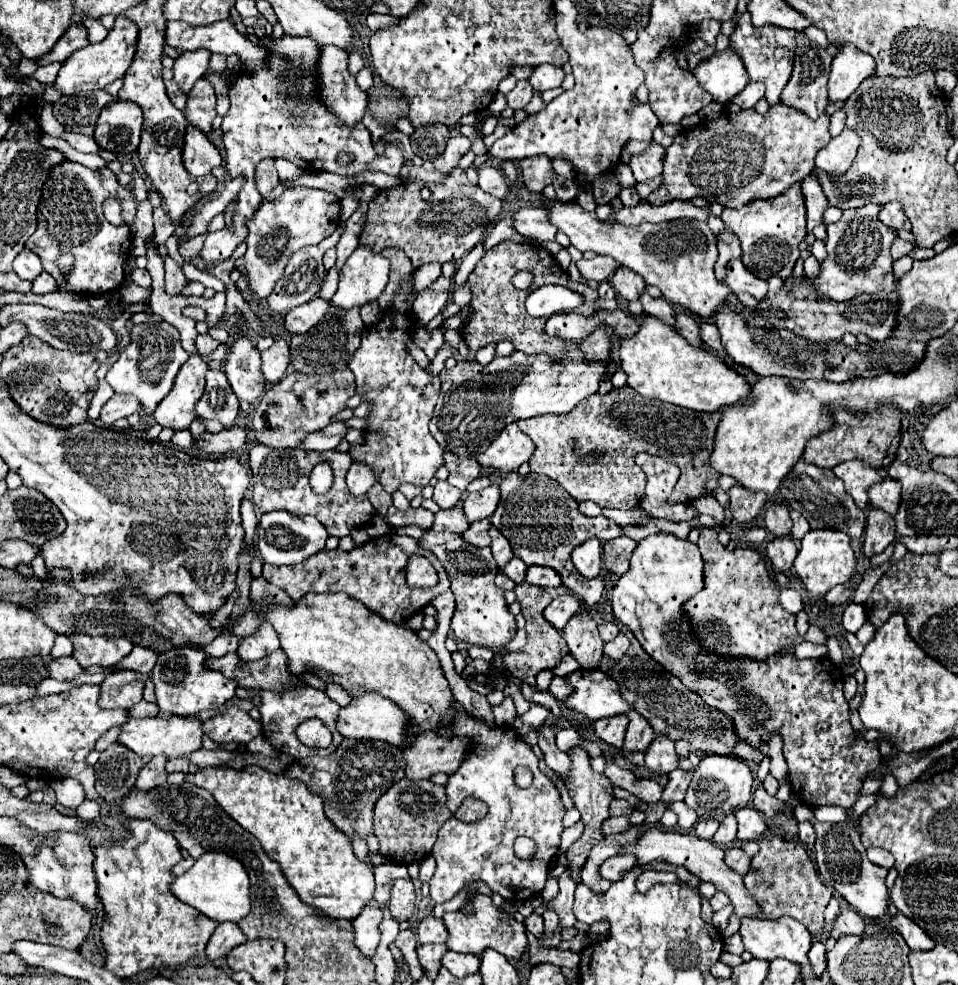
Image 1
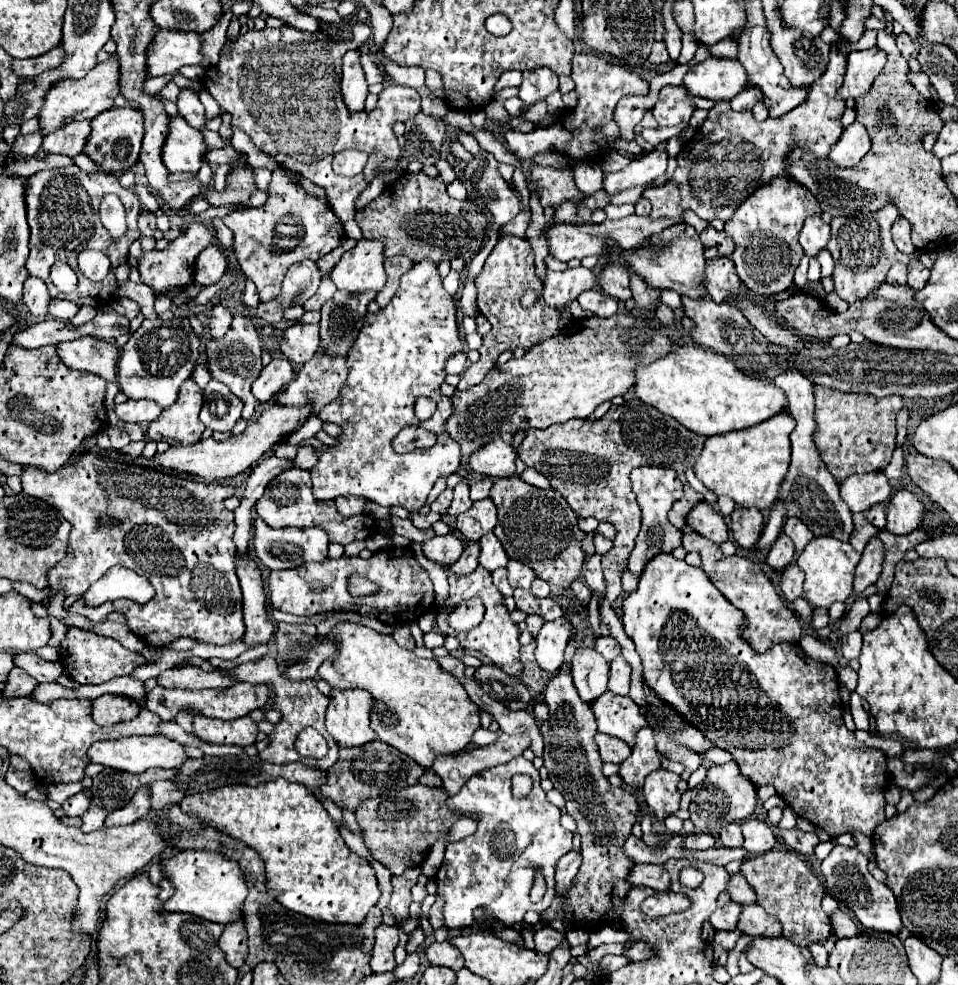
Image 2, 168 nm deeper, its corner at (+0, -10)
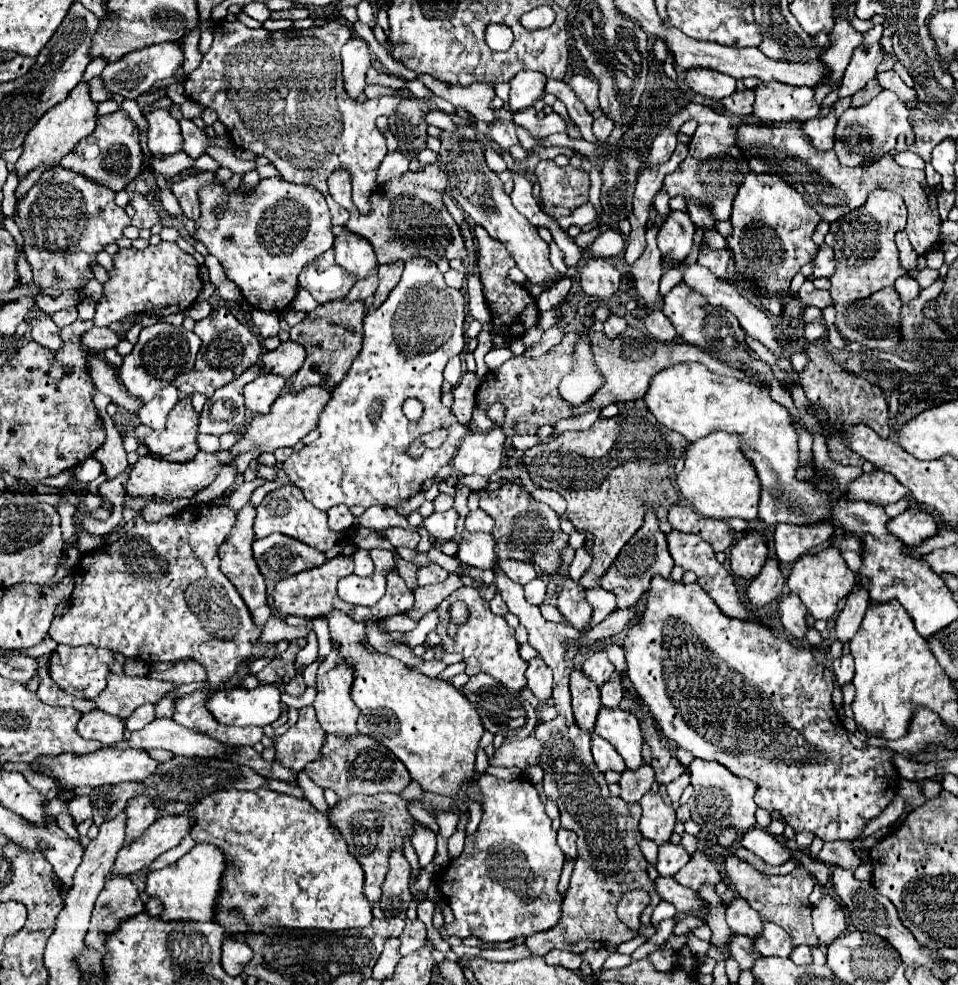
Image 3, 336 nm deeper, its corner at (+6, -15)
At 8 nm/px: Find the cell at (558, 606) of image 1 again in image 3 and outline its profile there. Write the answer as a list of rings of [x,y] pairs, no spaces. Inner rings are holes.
[[[540,655],[528,661],[526,679],[528,679],[528,689],[538,697],[540,703],[546,703],[552,695],[552,675],[550,667],[546,667],[546,661]]]

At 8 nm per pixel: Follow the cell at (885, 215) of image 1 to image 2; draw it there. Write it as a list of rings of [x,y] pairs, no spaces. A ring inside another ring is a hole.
[[[898,218],[898,222],[892,226],[892,236],[894,236],[894,244],[904,252],[904,254],[912,254],[916,248],[910,240],[910,222],[906,218]]]

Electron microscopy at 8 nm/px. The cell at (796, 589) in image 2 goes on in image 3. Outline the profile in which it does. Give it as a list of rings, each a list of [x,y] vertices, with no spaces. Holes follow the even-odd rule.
[[[784,593],[778,599],[778,613],[780,613],[780,621],[782,625],[798,639],[804,639],[806,627],[808,627],[808,619],[806,619],[806,607],[800,603],[800,599],[796,595]]]

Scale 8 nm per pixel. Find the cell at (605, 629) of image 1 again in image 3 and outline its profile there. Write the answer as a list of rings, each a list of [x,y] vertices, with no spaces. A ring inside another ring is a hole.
[[[596,651],[596,653],[592,653],[592,655],[586,657],[586,661],[582,665],[582,671],[586,673],[586,677],[590,677],[600,687],[600,685],[604,685],[612,677],[614,665],[606,657],[606,653]]]

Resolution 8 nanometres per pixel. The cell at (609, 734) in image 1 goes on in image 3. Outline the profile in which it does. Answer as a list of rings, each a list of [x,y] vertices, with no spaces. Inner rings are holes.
[[[592,735],[592,755],[602,773],[608,769],[622,773],[626,769],[624,759],[618,755],[618,751],[606,739],[602,739],[598,735]]]

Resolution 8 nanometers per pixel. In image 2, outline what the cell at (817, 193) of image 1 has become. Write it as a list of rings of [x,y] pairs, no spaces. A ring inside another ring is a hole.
[[[810,216],[804,222],[804,228],[800,232],[800,244],[806,252],[806,256],[808,258],[818,256],[818,252],[826,248],[828,240],[830,240],[830,226],[824,224],[820,216]]]

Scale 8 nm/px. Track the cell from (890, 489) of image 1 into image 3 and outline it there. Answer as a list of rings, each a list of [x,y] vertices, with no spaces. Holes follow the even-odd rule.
[[[910,507],[898,517],[888,521],[888,531],[898,539],[902,539],[902,543],[906,545],[918,545],[922,543],[922,539],[932,537],[938,531],[938,523],[924,509]]]

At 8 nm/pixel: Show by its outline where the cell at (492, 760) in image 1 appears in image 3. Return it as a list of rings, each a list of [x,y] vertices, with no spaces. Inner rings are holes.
[[[478,775],[472,785],[482,793],[482,821],[478,831],[466,837],[460,857],[450,861],[450,865],[440,871],[440,877],[436,877],[438,891],[454,911],[454,921],[446,925],[446,933],[462,939],[474,935],[482,941],[508,941],[554,927],[560,919],[562,905],[558,879],[564,865],[564,853],[556,845],[556,831],[552,829],[552,821],[544,811],[536,787],[526,779],[502,781],[494,775]]]

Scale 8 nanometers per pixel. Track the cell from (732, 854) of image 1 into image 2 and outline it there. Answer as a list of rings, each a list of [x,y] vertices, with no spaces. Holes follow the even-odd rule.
[[[732,874],[730,876],[728,894],[730,894],[732,902],[736,902],[740,906],[756,904],[756,892],[752,892],[752,888],[748,886],[748,882],[746,882],[746,878],[742,874]]]

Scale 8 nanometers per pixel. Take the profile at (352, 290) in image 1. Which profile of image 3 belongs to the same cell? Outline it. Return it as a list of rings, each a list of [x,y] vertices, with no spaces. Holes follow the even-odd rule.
[[[344,231],[340,237],[336,237],[334,249],[338,265],[350,271],[354,279],[366,279],[372,271],[378,269],[378,261],[370,243],[350,231]]]

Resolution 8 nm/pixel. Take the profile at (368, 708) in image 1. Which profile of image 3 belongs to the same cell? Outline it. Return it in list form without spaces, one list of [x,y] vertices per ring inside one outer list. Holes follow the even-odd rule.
[[[332,651],[322,665],[318,667],[318,677],[316,677],[316,701],[314,701],[314,709],[316,709],[316,717],[320,727],[326,733],[334,733],[334,735],[344,735],[344,737],[354,737],[358,735],[356,729],[356,719],[360,715],[356,703],[350,699],[350,683],[352,683],[352,669],[344,663],[342,657],[338,657],[336,651]]]

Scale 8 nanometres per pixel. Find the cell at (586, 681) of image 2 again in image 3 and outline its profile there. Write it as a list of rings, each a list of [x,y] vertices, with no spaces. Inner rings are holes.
[[[574,667],[574,671],[570,673],[570,693],[576,723],[586,731],[592,731],[596,715],[600,711],[600,689],[594,687],[594,683],[586,679],[586,675],[582,675],[582,669]]]

